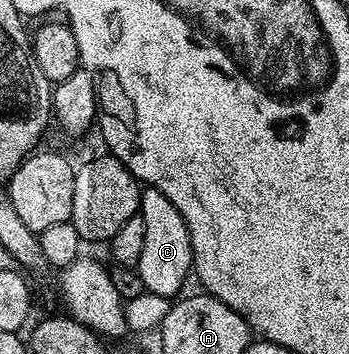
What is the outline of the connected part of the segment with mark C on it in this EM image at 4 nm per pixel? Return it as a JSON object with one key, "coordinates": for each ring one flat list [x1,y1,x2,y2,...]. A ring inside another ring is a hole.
{"coordinates":[[150,188,141,192,138,215,142,223,146,223,146,236,142,246,142,259,138,259,135,271,147,292,159,297,175,298,181,292,179,289,183,287,184,280,193,272,192,244,186,219,182,219,182,211,178,211,178,207,174,207,174,203,170,203,170,199,162,195,162,191]]}

